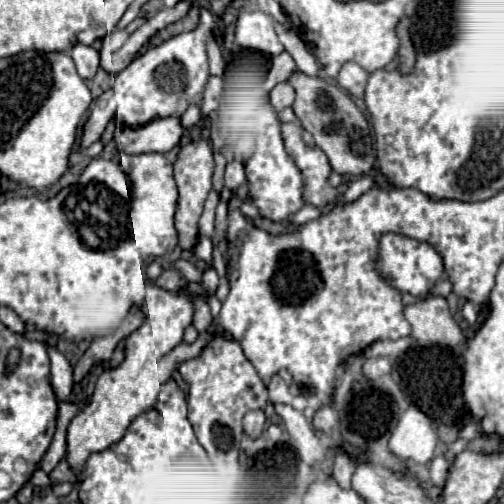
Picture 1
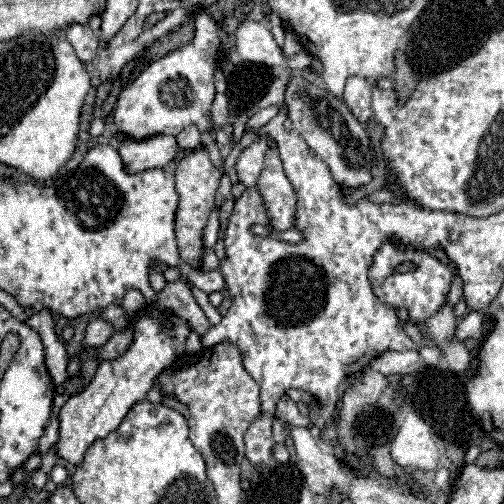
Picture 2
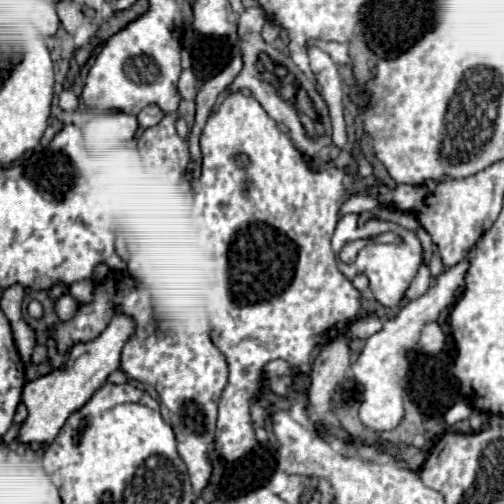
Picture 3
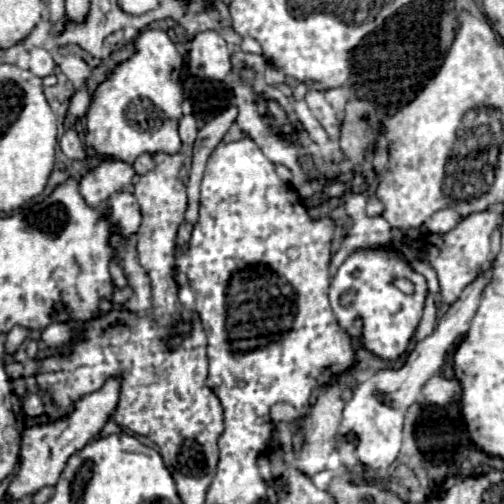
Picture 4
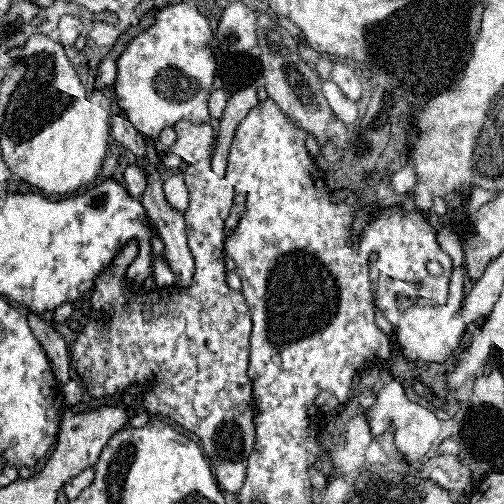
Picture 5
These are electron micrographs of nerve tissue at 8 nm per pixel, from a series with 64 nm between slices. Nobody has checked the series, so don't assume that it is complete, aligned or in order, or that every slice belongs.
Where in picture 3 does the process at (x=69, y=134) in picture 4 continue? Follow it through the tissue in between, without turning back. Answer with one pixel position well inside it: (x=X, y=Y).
(x=68, y=101)

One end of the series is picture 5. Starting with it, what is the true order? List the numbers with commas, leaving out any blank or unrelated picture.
5, 4, 3, 2, 1

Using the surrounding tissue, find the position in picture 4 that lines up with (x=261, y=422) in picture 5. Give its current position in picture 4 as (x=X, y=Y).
(x=221, y=433)

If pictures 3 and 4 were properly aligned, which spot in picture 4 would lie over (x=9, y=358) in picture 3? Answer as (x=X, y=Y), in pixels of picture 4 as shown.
(x=9, y=405)

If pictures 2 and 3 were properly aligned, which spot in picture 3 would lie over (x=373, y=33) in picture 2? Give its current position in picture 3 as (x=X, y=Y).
(x=334, y=4)

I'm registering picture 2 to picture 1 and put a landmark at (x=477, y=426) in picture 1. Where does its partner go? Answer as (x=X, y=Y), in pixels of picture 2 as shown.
(x=480, y=441)

